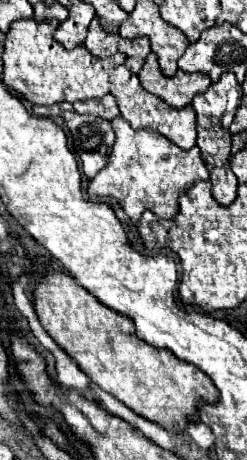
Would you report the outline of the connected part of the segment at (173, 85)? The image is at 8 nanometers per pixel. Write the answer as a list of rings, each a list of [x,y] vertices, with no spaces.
[[[154,52],[148,54],[146,64],[138,72],[138,78],[148,92],[160,96],[174,108],[184,108],[198,92],[204,92],[210,84],[206,74],[188,74],[178,70],[174,76],[164,76]]]

